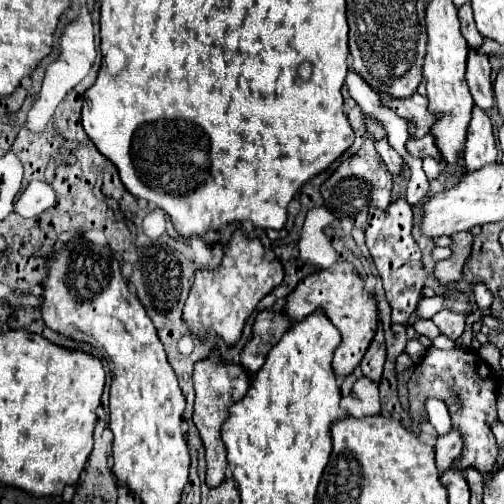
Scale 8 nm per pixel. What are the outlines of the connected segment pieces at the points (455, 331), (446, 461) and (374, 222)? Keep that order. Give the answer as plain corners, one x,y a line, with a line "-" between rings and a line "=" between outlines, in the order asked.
440,310
440,312
432,318
432,322
440,328
442,334
446,334
446,336
452,338
452,340
460,338
460,334
462,334
464,328
466,328
464,318
462,318
460,314
450,312
450,310
=
450,432
446,436
438,436
436,444
436,464
438,464
438,474
444,474
446,470
452,468
454,460
460,456
462,452
462,438
458,436
458,432
=
400,198
386,208
386,212
370,212
368,228
366,228
366,246
374,258
374,264
378,268
378,274
384,282
386,300
392,306
392,322
406,324
410,314
416,310
422,288
428,280
426,266
422,262
422,252
418,244
412,238
412,208
410,204

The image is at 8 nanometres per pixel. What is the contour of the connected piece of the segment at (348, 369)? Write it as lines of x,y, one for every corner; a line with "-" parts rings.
336,262
326,272
316,272
316,274
306,276
304,280
300,280
298,286
294,288
294,292
286,298
286,306
284,306
284,314
292,322
300,322
318,310
322,310
328,316
328,320
338,328
338,332
342,336
342,342
334,350
332,368
334,368
336,376
346,378
346,376
354,374
370,340
374,338
376,324
378,324
376,298
364,292
364,282
356,274
352,264

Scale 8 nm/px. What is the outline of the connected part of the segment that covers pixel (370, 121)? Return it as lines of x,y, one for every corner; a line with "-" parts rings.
364,116
364,126
366,126
366,132
368,132
374,140
386,138
386,128
384,128
374,116

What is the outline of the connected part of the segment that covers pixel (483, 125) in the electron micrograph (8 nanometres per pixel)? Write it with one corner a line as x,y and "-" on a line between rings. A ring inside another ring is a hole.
474,106
472,120
468,126
468,140
466,140
466,168
480,170
486,164
494,164
498,160
498,148
492,134
492,122
488,114

